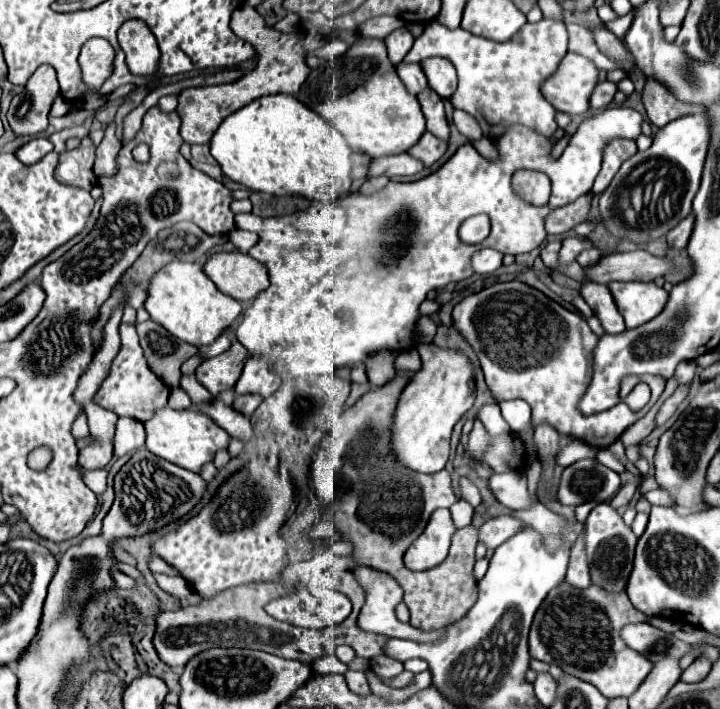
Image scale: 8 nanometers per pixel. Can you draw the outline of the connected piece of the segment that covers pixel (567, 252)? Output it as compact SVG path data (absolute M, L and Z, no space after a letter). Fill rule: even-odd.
M574 236L574 238L566 238L566 240L562 240L562 250L560 250L560 262L562 264L568 264L568 262L572 262L582 250L586 250L586 248L592 248L594 244L588 240L588 238L578 238L578 236Z

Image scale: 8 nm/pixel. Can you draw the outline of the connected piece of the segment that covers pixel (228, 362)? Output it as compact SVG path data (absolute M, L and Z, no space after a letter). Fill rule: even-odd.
M232 340L232 346L226 352L204 360L196 368L196 380L216 398L220 392L234 388L246 358L248 350L238 340Z

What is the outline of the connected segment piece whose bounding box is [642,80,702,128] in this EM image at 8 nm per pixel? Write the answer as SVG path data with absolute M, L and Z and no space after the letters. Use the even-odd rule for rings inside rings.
M646 80L642 102L648 114L648 120L656 124L658 128L666 126L668 122L688 116L688 114L700 114L700 106L688 106L684 102L678 102L662 84L656 80Z

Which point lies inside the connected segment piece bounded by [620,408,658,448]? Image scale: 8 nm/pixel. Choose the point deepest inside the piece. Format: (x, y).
(635, 435)

